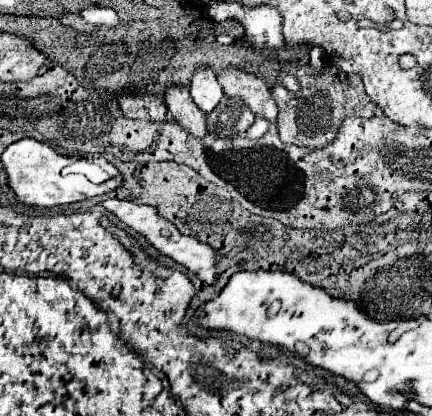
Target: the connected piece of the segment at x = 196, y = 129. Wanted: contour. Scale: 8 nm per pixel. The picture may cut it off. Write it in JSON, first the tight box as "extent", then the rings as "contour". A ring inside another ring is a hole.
{"extent":[165,85,207,137],"contour":[[[167,85],[165,89],[165,103],[173,119],[185,127],[195,137],[203,137],[207,133],[205,127],[205,113],[197,109],[195,101],[189,97],[189,89],[183,85]]]}

